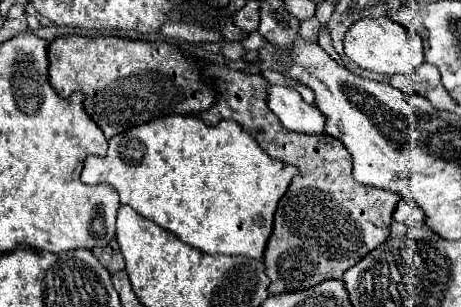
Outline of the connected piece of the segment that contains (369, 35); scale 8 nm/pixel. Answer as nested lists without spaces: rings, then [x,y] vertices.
[[[363,18],[345,34],[345,54],[361,68],[379,72],[379,74],[409,74],[425,62],[423,58],[423,40],[421,36],[409,32],[403,24],[393,22],[391,18]]]

